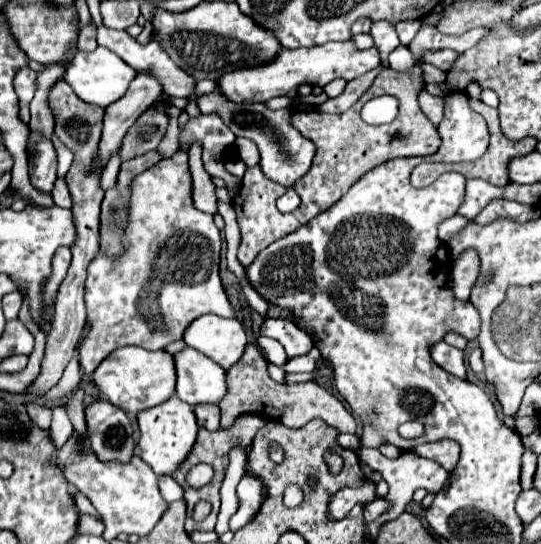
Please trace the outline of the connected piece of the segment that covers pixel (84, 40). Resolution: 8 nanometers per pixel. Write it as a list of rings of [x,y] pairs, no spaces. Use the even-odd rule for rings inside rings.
[[[88,25],[80,29],[80,37],[78,37],[78,49],[80,51],[94,51],[98,47],[96,43],[96,25]]]

